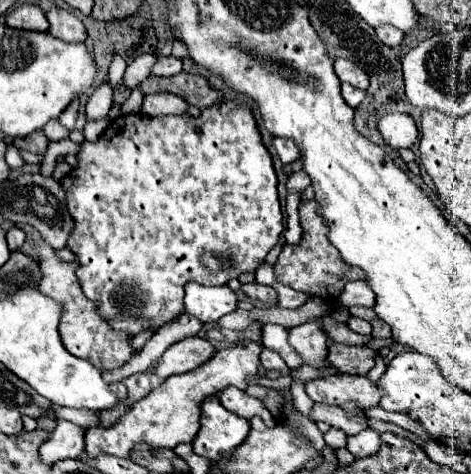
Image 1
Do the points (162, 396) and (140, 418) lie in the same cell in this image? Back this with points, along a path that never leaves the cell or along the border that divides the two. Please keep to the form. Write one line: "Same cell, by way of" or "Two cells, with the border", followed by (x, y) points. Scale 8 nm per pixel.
Same cell, by way of (146, 406), (144, 416)

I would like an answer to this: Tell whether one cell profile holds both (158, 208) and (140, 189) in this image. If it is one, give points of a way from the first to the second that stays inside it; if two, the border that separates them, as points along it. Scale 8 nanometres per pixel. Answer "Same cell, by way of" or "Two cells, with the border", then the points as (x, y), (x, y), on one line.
Same cell, by way of (151, 195)

